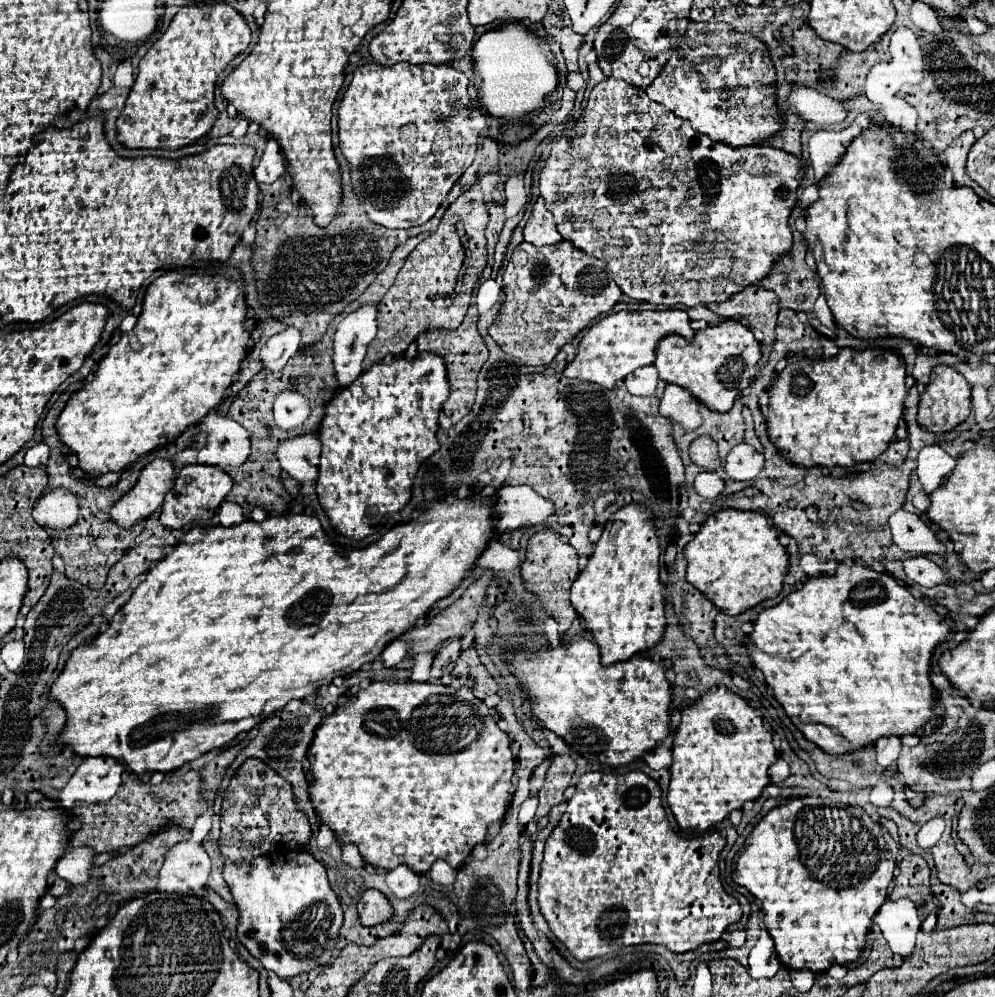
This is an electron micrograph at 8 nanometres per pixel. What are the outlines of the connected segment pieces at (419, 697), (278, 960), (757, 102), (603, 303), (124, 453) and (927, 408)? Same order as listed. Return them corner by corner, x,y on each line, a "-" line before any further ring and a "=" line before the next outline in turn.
371,681
367,689
361,689
355,697
351,697
345,705
337,707
335,713
323,717
321,727
315,731
315,739
309,749
309,763
311,763
311,783
309,793
315,811
319,813
321,821
329,825
337,835
347,835
349,843
355,843
369,865
377,865
383,869
395,869
397,865
409,865
415,873
427,873
431,865
437,859
447,861
453,869
457,869
469,855
471,849
479,843
485,843
489,825
501,821
501,817
507,811
509,797
511,797
511,777
513,777
513,765
515,757
511,751
511,739
505,731
499,729
495,721
495,711
489,709
481,699
477,699
471,689
453,689
441,683
389,683
389,681
=
289,851
285,855
273,853
273,855
261,855
251,863
227,861
223,869
223,877
239,909
237,937
249,949
249,953
261,961
265,969
289,981
291,977
297,977
319,965
329,963
329,959
333,957
333,949
337,947
337,941
339,941
339,929
343,925
343,909
329,885
327,867
317,859
313,859
311,853
305,853
305,851
301,853
=
691,23
681,47
645,91
653,101
663,103
669,111
677,113
677,117
691,121
693,129
699,133
733,147
741,147
755,145
781,129
781,119
775,107
775,81
777,75
769,59
769,51
759,39
735,33
727,23
=
523,241
515,247
505,273
503,273
503,291
505,303
501,313
495,317
493,325
489,327
489,335
499,343
499,347
507,353
517,357
523,365
545,365
551,363
557,351
569,343
581,329
585,329
593,319
603,313
609,313
611,307
619,301
621,289
613,281
613,273
605,271
605,261
589,257
587,253
573,247
571,241
559,241
547,247
537,247
=
167,269
161,277
157,277
145,291
145,297
143,297
143,309
141,309
141,315
137,319
137,325
131,333
123,333
119,343
115,343
109,353
101,359
97,371
93,373
91,381
85,381
83,387
79,391
75,391
71,395
71,399
67,401
63,413
59,415
57,419
57,431
59,431
59,437
61,441
77,455
79,459
79,467
87,473
97,473
97,475
103,475
107,471
119,471
119,469
125,469
129,463
133,463
141,453
147,453
147,451
153,451
155,447
159,445
165,445
165,443
171,443
175,437
179,437
189,425
197,423
199,419
203,419
211,409
215,409
219,405
219,401
225,397
225,391
227,387
233,383
235,375
239,373
241,369
241,361
247,357
249,353
249,337
251,333
247,331
245,323
247,323
247,301
245,301
245,287
243,287
243,275
237,273
237,269
227,269
225,275
199,275
199,273
193,273
193,275
187,275
185,271
181,269
=
935,365
931,369
931,381
925,387
921,401
919,401
919,415
917,421
921,427
933,433
945,433
951,431
955,425
963,423
971,411
971,387
967,379
955,371
951,365

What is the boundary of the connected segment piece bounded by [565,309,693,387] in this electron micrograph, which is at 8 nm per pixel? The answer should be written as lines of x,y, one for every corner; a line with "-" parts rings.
681,309
665,311
619,311
603,317
583,335
577,345
575,359
565,367
565,377
593,381
601,387
615,387
617,381
623,381
637,367
653,365
657,341
665,335
683,335
687,341
693,337
689,327
689,315

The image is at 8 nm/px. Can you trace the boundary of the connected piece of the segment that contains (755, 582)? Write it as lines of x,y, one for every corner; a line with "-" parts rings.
721,509
709,515
683,553
687,559
687,581
715,607
731,615
775,597
787,573
787,551
779,543
779,533
769,517
759,511

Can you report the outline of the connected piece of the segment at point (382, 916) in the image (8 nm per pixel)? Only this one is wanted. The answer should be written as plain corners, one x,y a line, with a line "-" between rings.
367,889
361,895
361,899
357,903
357,911
359,911
361,923
367,927
379,925
393,917
393,909
391,909
387,897
377,889

